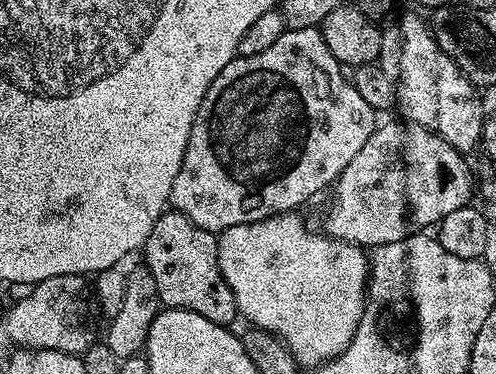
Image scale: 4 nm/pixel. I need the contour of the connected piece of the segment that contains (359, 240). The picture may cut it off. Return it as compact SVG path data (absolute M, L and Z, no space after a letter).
M397 122L398 124L382 124L379 123L375 127L372 138L368 138L368 142L364 142L360 154L356 154L356 158L352 158L352 162L348 162L348 166L344 166L344 170L338 175L338 179L332 185L332 193L334 197L330 200L330 209L326 212L326 228L325 235L347 244L356 244L366 250L373 250L388 242L400 242L409 236L417 236L423 230L433 229L448 214L452 214L452 210L460 210L467 207L471 203L470 200L470 168L466 165L467 157L459 152L457 148L453 148L443 136L437 136L431 128L422 128L418 124L409 122Z

